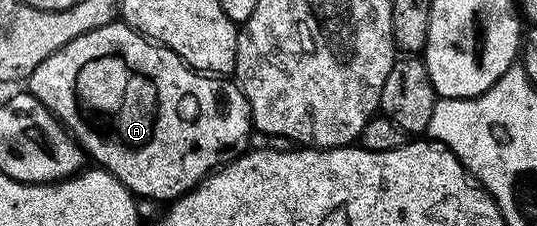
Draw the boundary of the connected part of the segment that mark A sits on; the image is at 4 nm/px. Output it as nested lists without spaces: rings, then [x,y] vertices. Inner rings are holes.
[[[120,19],[111,21],[106,27],[98,27],[98,31],[90,31],[86,35],[74,39],[74,43],[66,43],[66,47],[62,47],[62,51],[54,51],[54,55],[50,55],[50,59],[38,63],[36,70],[28,76],[26,89],[27,92],[33,93],[66,126],[69,133],[76,138],[80,148],[91,160],[92,157],[96,160],[93,162],[99,168],[115,175],[133,195],[140,199],[149,197],[152,201],[171,203],[181,197],[183,193],[189,193],[208,174],[215,173],[229,159],[239,157],[241,153],[245,152],[247,145],[244,144],[247,143],[248,136],[253,136],[254,133],[252,112],[248,106],[248,100],[235,80],[221,79],[219,76],[207,73],[197,73],[177,53],[170,51],[164,45],[157,45],[155,41],[148,40],[137,29],[131,29]]]

